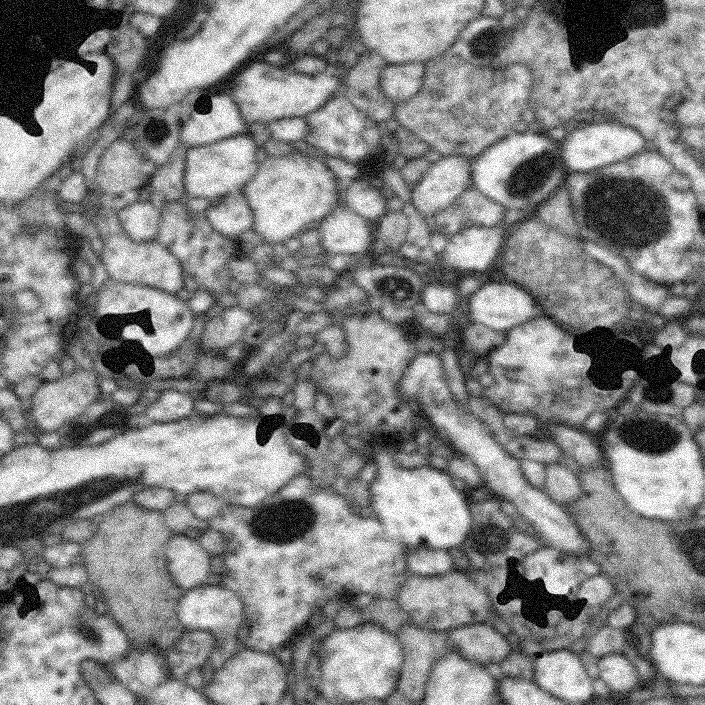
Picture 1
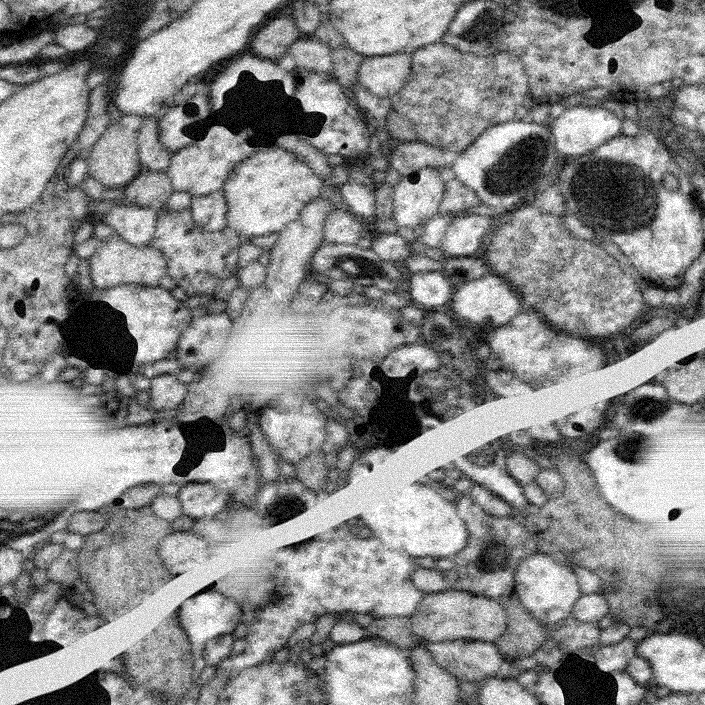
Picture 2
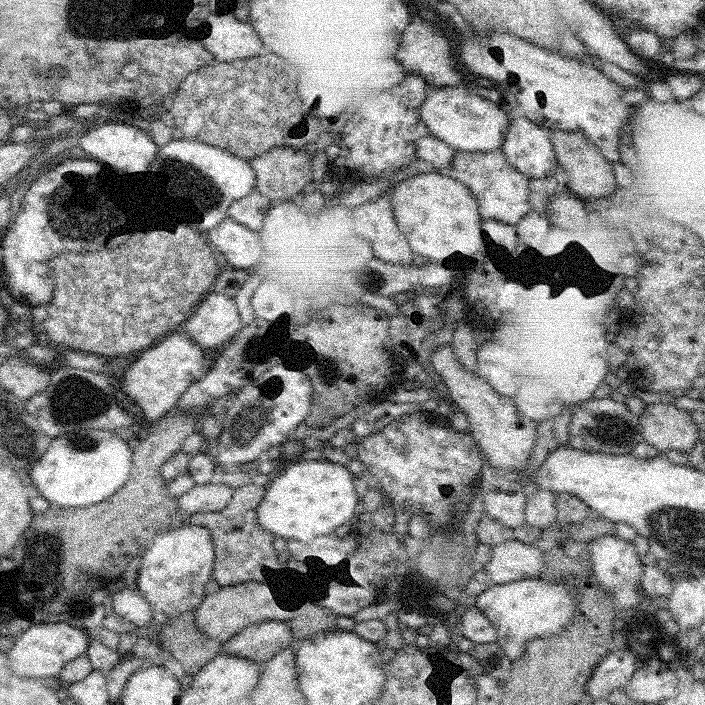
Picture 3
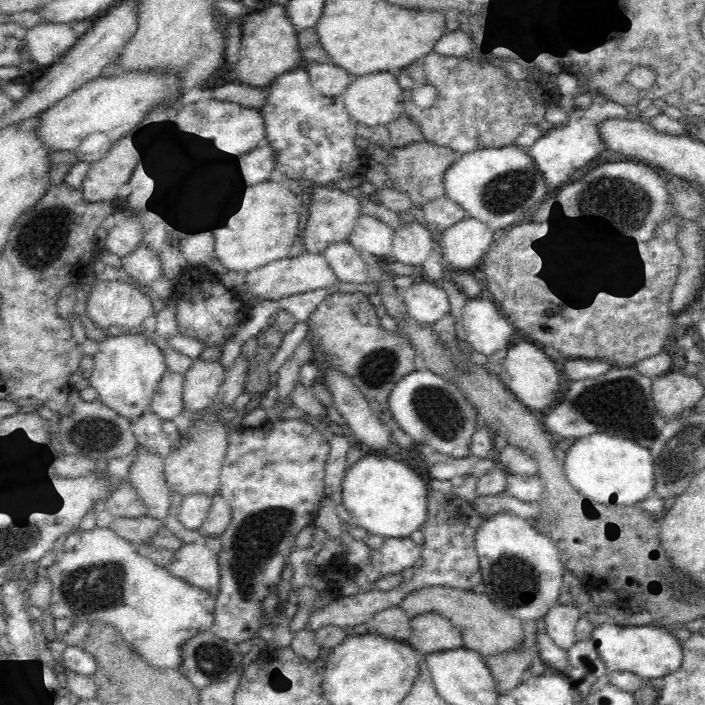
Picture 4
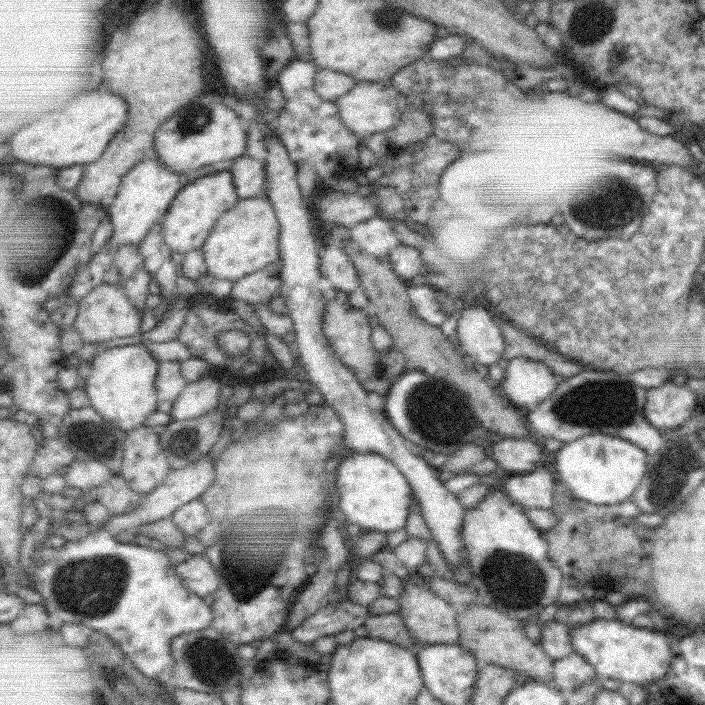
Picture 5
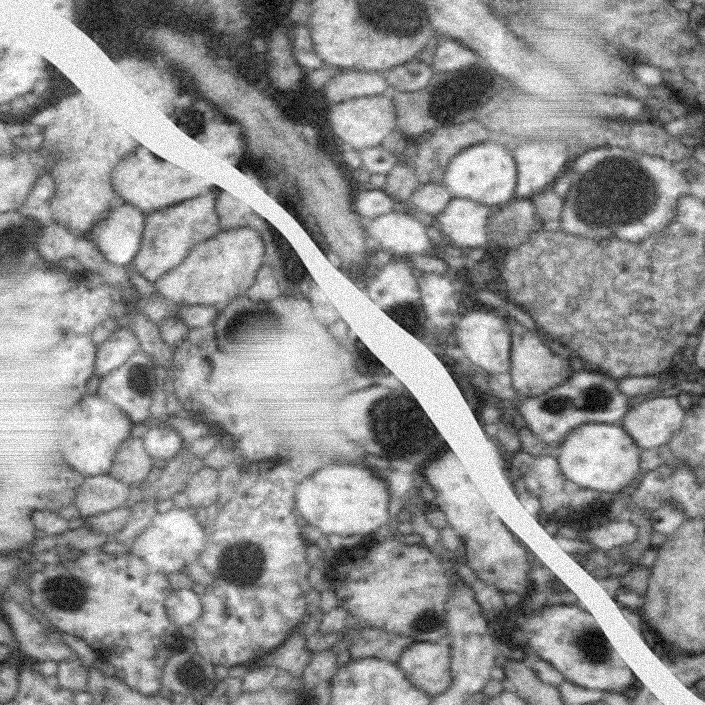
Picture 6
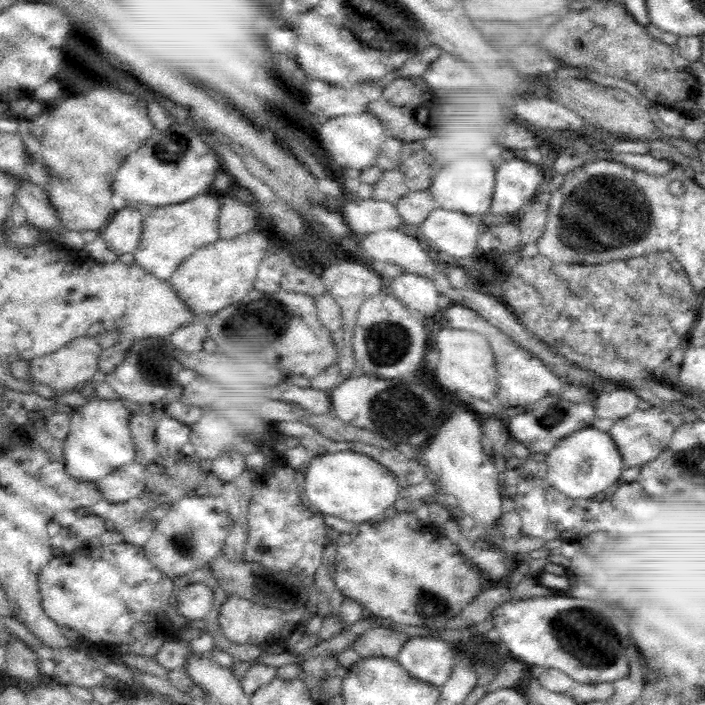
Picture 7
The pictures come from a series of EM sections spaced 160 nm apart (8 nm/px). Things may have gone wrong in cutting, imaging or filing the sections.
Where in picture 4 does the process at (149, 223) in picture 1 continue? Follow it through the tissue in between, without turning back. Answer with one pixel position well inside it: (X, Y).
(144, 266)

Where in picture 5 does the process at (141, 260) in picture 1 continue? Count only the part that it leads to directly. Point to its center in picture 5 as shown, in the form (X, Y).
(105, 314)

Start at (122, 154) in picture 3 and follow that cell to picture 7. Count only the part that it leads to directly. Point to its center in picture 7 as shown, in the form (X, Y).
(516, 183)

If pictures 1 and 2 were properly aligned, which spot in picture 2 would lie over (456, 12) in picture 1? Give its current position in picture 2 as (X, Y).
(451, 2)

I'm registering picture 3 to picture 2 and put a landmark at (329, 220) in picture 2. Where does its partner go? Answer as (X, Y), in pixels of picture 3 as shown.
(367, 237)

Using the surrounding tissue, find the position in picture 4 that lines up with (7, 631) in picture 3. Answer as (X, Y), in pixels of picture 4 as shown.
(697, 631)

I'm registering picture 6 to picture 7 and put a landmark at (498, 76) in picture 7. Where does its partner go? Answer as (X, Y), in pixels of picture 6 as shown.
(511, 63)

